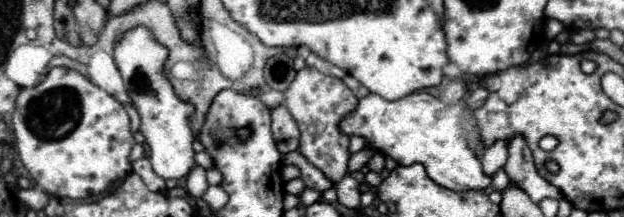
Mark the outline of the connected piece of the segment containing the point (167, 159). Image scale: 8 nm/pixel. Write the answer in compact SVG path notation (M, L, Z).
M143 26L133 28L125 32L123 40L115 48L115 64L121 72L123 84L127 88L127 94L133 100L133 106L137 108L141 116L141 132L149 144L149 160L153 164L153 170L161 178L183 178L189 174L189 170L195 166L195 152L191 148L193 132L189 128L189 114L193 112L193 106L189 102L181 102L173 86L169 84L163 64L167 60L167 48L161 46L151 38L151 32Z

